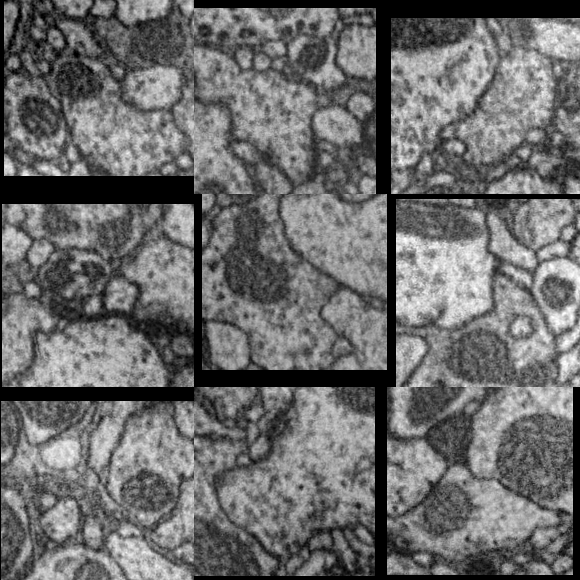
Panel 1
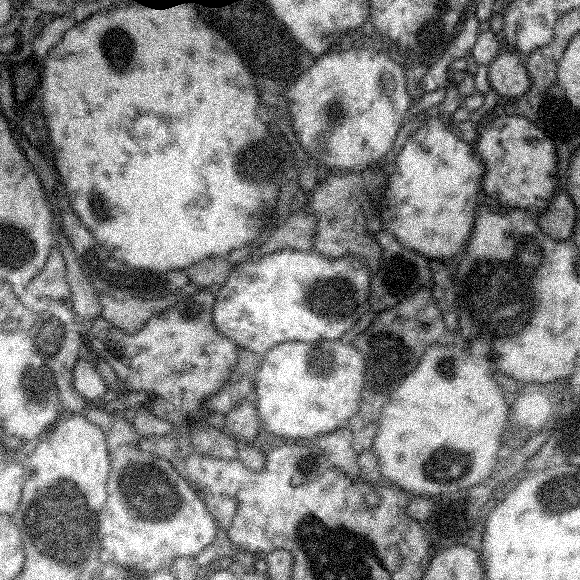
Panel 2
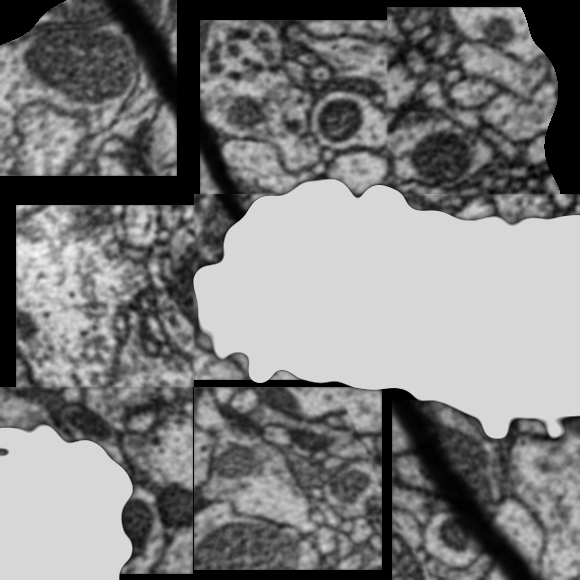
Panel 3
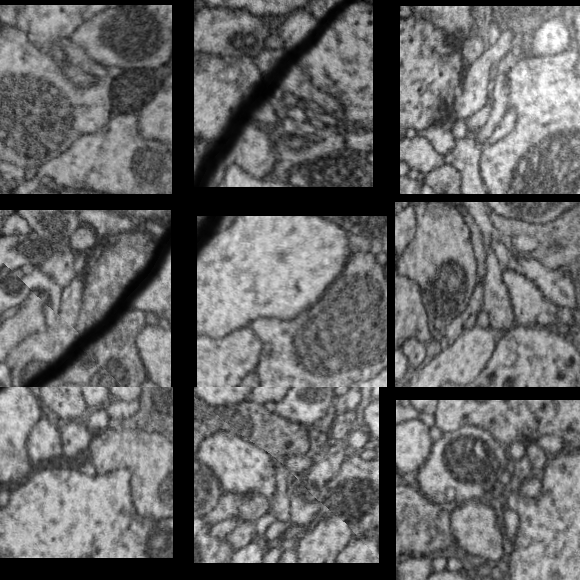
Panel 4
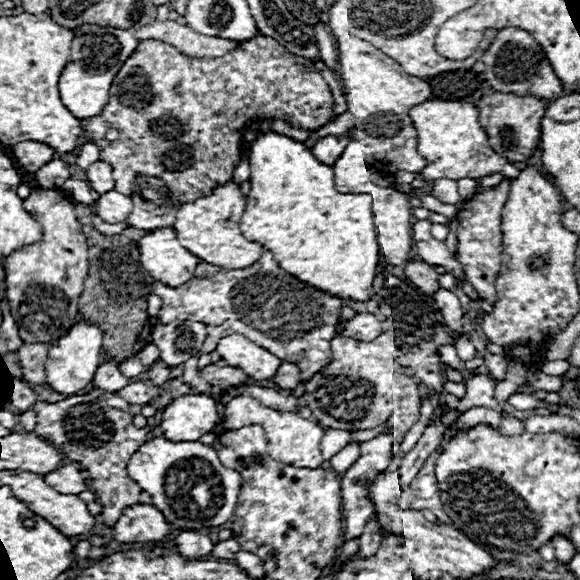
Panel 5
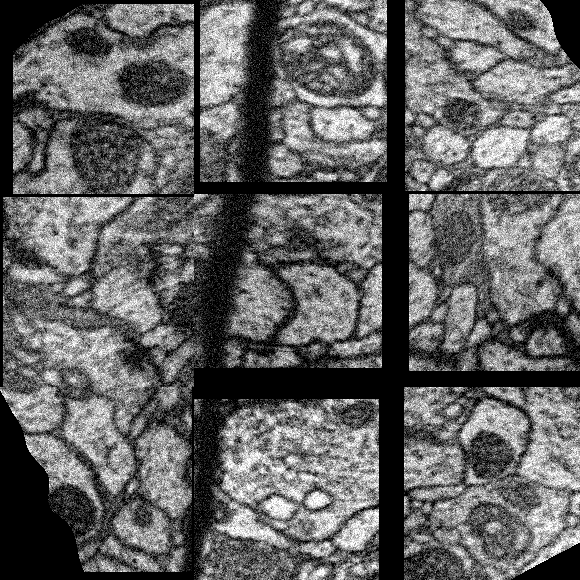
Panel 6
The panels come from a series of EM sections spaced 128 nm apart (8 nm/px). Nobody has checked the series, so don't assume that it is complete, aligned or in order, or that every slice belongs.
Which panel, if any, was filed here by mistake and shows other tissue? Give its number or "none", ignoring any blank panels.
2

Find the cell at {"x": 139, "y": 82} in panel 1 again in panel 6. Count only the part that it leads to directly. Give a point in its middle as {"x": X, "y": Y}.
{"x": 499, "y": 148}

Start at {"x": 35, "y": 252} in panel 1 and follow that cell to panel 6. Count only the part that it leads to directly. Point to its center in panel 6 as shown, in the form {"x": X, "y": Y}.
{"x": 467, "y": 363}

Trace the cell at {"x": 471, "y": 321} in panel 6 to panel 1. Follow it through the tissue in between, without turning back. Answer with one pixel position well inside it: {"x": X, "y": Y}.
{"x": 13, "y": 246}

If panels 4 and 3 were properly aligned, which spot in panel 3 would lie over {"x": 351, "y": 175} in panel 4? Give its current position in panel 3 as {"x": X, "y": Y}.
{"x": 188, "y": 272}

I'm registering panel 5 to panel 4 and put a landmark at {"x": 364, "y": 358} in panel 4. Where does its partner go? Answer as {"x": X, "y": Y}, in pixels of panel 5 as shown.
{"x": 275, "y": 333}

